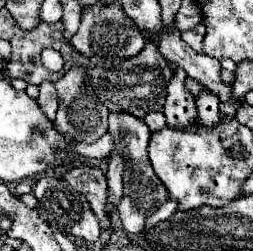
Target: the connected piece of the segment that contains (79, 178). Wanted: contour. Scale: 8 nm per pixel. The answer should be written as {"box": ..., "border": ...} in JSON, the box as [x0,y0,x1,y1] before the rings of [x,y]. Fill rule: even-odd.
{"box":[63,166,111,230],"border":[[[79,166],[71,168],[63,174],[63,180],[73,186],[79,194],[85,194],[89,200],[93,212],[99,218],[99,224],[103,230],[111,228],[111,218],[105,212],[105,200],[107,200],[107,180],[101,168],[97,166]]]}

